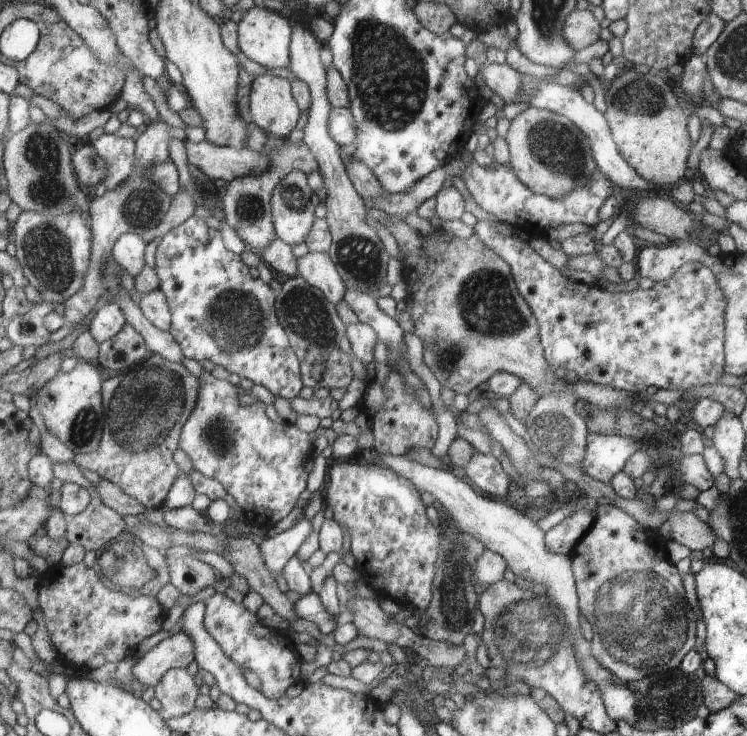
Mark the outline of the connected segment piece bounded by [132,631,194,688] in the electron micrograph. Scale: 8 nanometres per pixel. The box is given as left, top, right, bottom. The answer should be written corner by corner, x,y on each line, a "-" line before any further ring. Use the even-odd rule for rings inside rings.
178,632
140,656
132,668
132,676
145,688
156,687
171,669
188,669
194,660
193,652
190,636

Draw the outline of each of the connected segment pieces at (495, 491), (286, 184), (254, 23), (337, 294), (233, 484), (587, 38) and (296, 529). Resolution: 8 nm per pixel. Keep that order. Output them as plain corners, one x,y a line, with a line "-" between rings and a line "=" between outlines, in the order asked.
474,448
470,462
464,466
464,472
465,480
475,490
490,494
491,498
507,498
512,480
492,454
482,454
=
291,171
282,178
272,195
276,235
292,246
305,242
314,225
315,208
311,202
314,192
308,186
307,177
304,172
=
254,7
246,10
238,25
238,46
240,51
266,68
288,68
290,66
290,45
293,40
293,26
291,22
284,22
280,13
270,12
267,8
=
308,252
296,258
298,274
309,286
317,287
329,302
338,304
344,299
346,284
339,274
339,268
326,252
=
202,371
200,376
202,389
198,392
198,401
194,412
182,426
180,434
180,448
192,462
193,469
201,474
218,480
226,488
242,509
245,521
251,527
269,530
276,522
290,514
300,494
306,490
306,460
312,452
312,438
316,441
316,434
304,434
292,424
278,424
272,422
264,414
264,402
257,400
254,404
241,406
236,400
236,384
232,386
228,380
218,380
210,372
=
574,9
564,22
562,36
572,50
581,51
599,39
600,30
600,20
589,9
=
305,518
299,519
298,523
290,530
282,532
274,538
266,537
263,540
258,540
264,564
274,579
278,578
279,573
286,566
286,562
297,554
298,548
310,536
312,532
311,521

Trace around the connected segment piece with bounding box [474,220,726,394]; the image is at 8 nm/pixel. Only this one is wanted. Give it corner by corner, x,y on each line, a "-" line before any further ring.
488,220
478,222
474,226
474,232
478,234
478,238
482,238
482,242
488,246
489,250
494,250
496,254
500,254
500,257
508,262
508,266
510,266
510,270
513,271
513,276
516,280
517,290
526,300
526,303
529,304
529,307
532,308
534,315
537,316
538,326
540,327
541,343
545,348
545,359
548,360
549,365
553,370
559,367
564,368
568,371
569,375
573,375
574,378
582,380
582,382
602,384
602,386
610,386
610,388
616,388
616,390
622,390
629,393
637,392
639,394
646,394
646,390
649,386
655,386
657,389
664,390
687,390
692,387
710,386
710,384
716,385
725,372
724,315
726,298
725,294
722,294
721,286
718,286
717,276
714,275
713,271
709,270
708,267
696,262
688,262
686,265
683,265
672,278
656,282
650,290
638,288
632,290
632,292
614,292
614,294
610,294
608,290
598,288
598,284
586,286
586,284
582,284
582,282
572,282
572,280
568,280
568,278
564,278
564,276
560,274
560,269
556,270
556,268
552,268
542,256
539,256
531,248
528,238
523,235
514,236
514,238
506,238
506,236
502,236
496,228
492,228
490,226
490,221

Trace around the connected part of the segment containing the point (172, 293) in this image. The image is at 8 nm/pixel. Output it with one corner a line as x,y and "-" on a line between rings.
192,216
183,224
172,228
170,232
166,232
159,242
158,248
156,248
156,266
154,272
156,272
156,276
158,276
159,290
164,294
170,308
170,335
176,340
178,346
180,346
183,356
198,362
201,360
211,360
214,364
224,367
229,373
238,374
242,379
247,378
250,382
254,382
254,385
259,384
266,387
276,398
281,397
290,401
290,399
292,400
299,396
303,388
300,362
294,350
290,347
288,334
286,334
284,328
282,328
280,322
278,322
276,310
274,310
274,292
272,292
272,288
270,288
266,282
263,282
260,278
252,278
252,276
250,276
250,270
248,270
248,266
240,260
240,256
236,256
234,252
230,252
230,250
226,248
222,234
218,229
208,228
205,220
198,218
198,216

